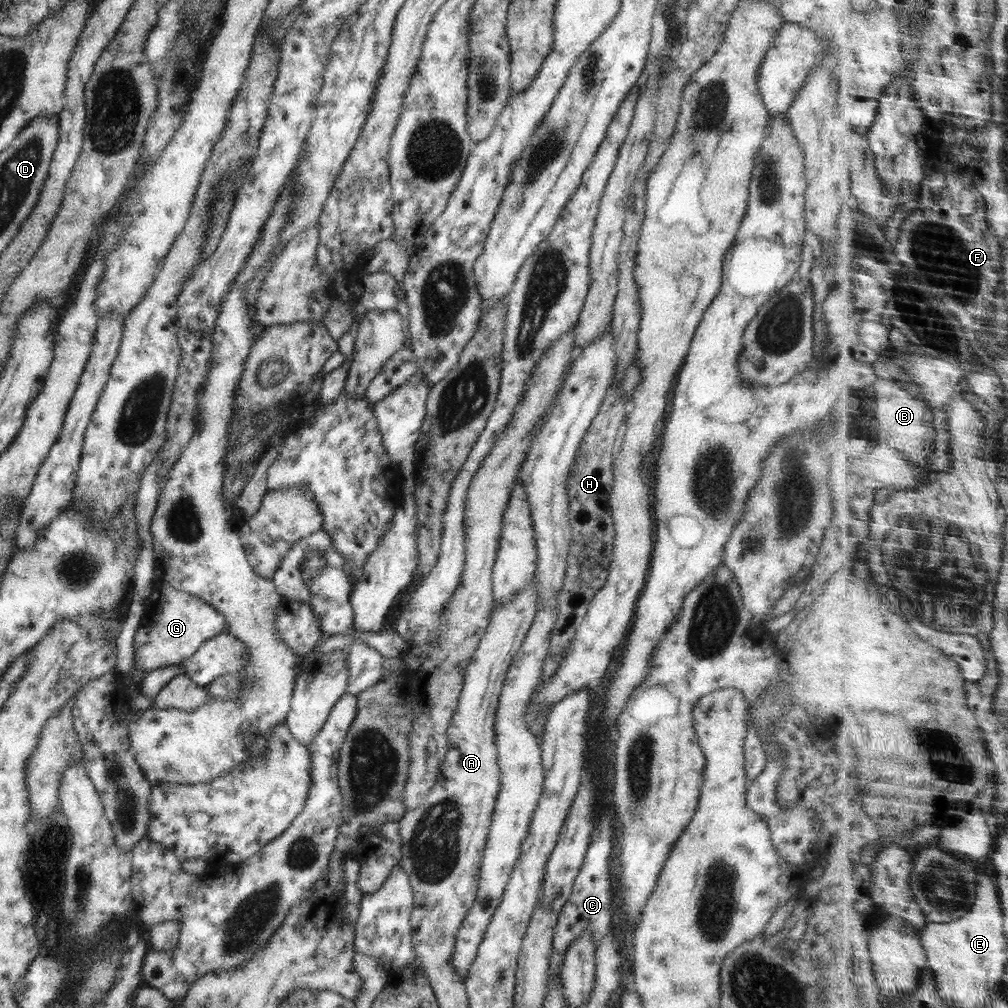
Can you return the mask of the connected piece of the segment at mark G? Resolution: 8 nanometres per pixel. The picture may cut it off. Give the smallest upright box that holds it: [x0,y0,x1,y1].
[134,586,229,670]

